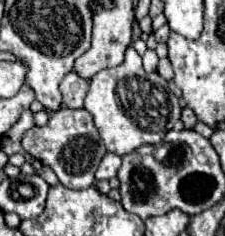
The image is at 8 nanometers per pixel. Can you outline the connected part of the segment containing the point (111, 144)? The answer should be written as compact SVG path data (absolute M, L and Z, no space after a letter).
M133 47L125 51L125 61L121 65L103 69L91 79L85 109L93 115L107 151L115 155L127 155L141 145L155 145L163 141L163 135L181 117L179 101L169 91L167 81L161 79L159 73L145 73L141 55Z

